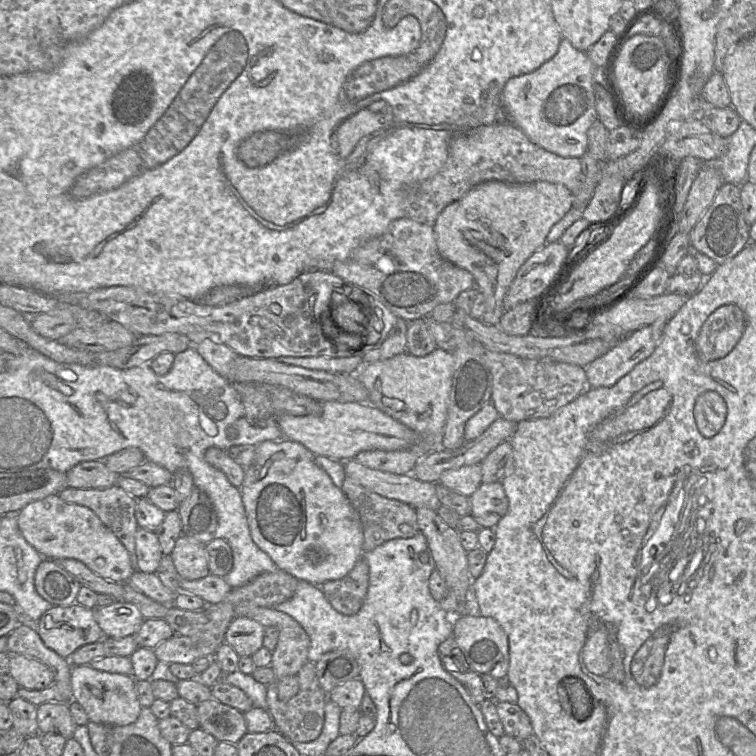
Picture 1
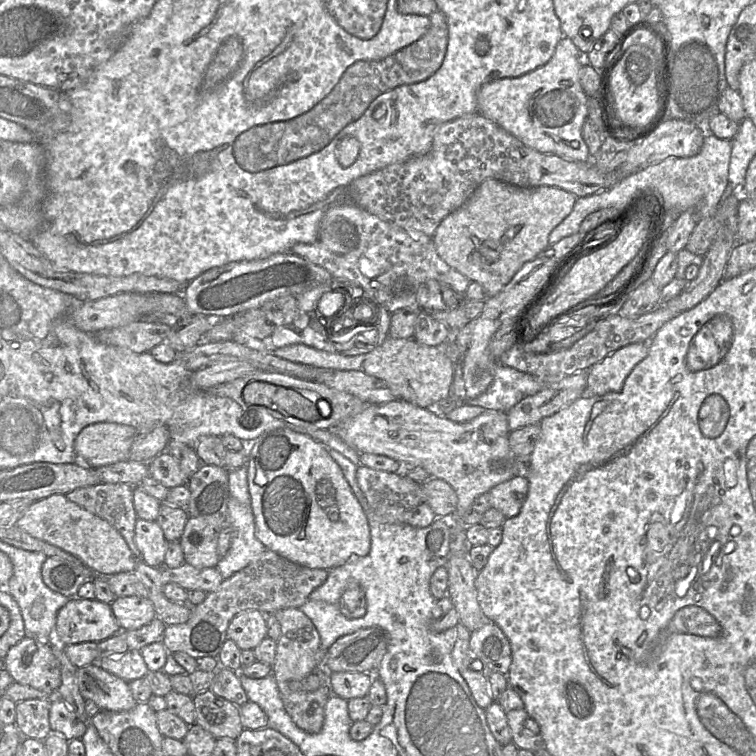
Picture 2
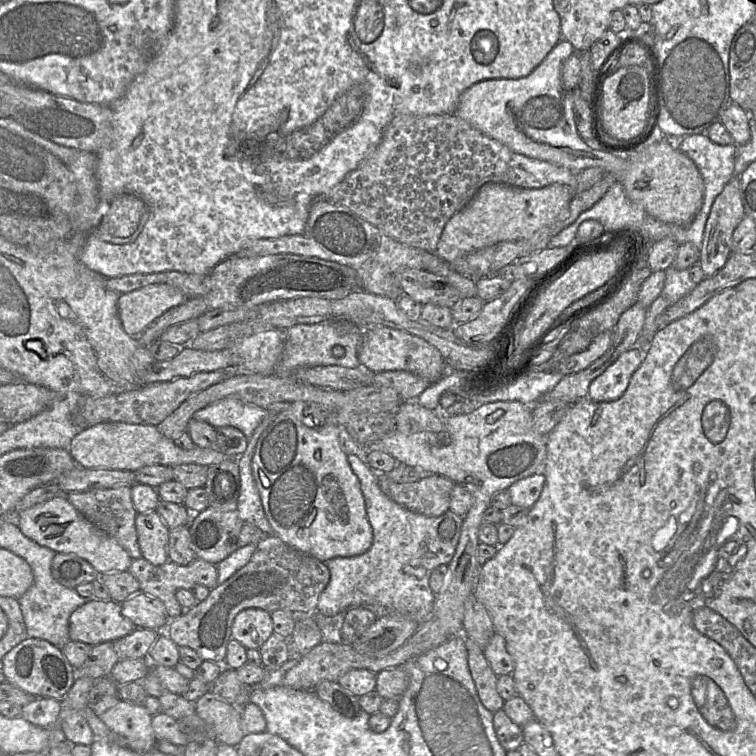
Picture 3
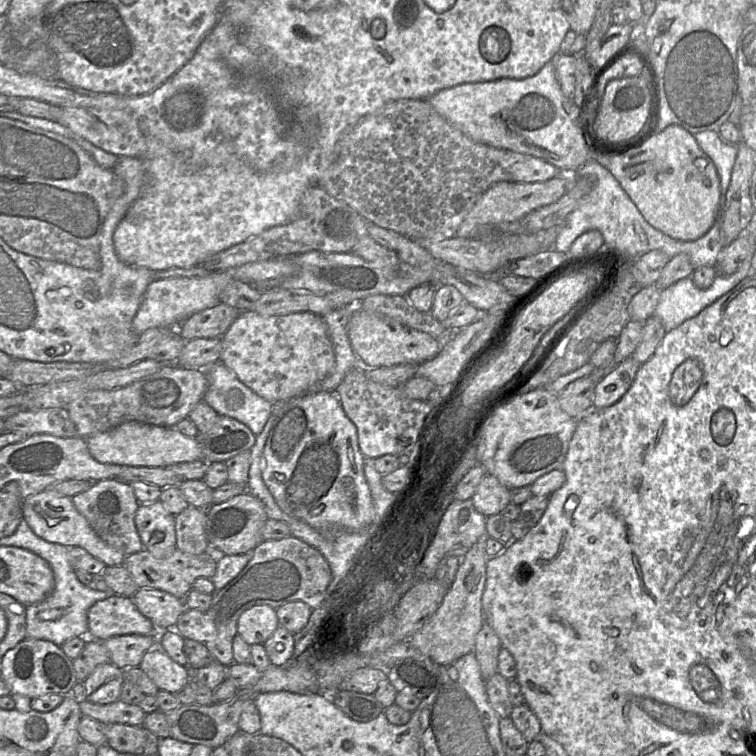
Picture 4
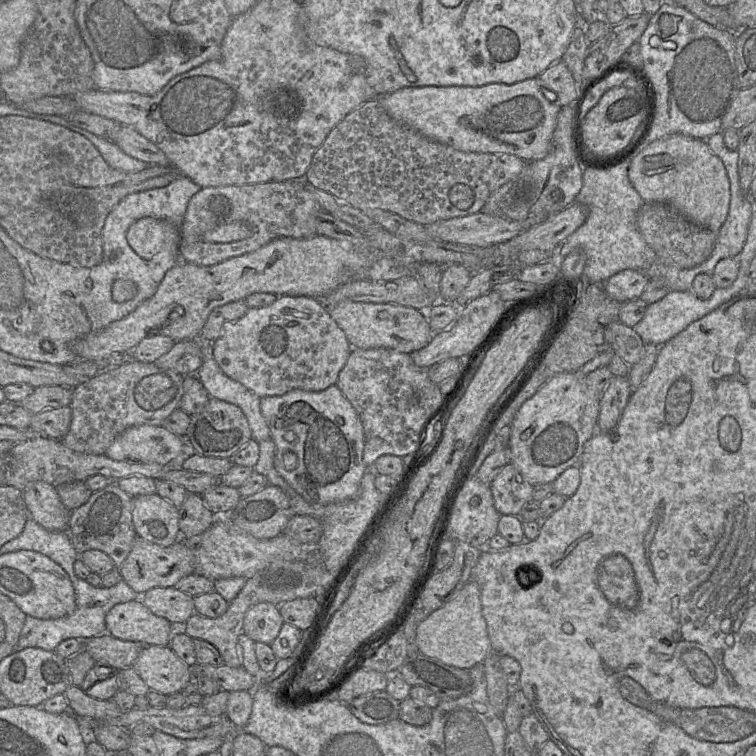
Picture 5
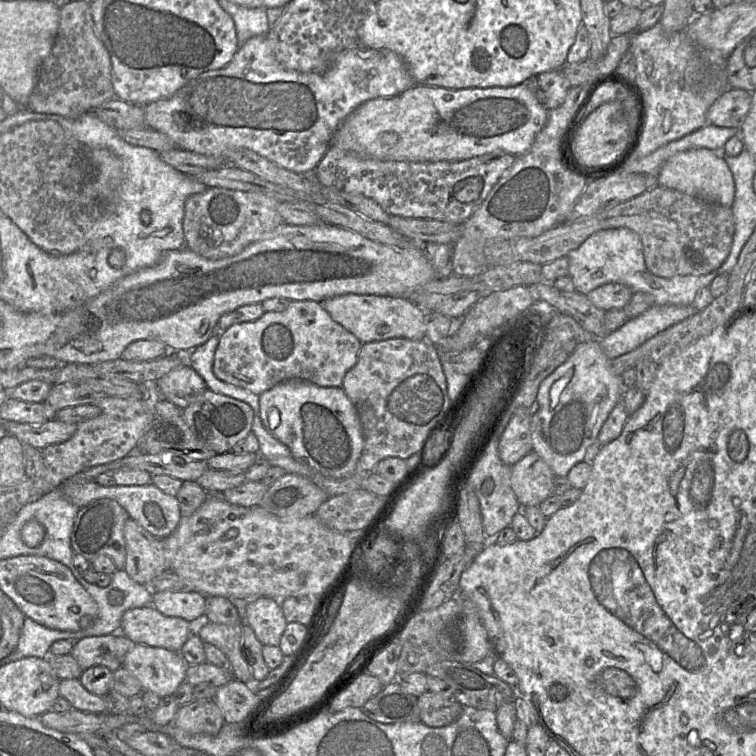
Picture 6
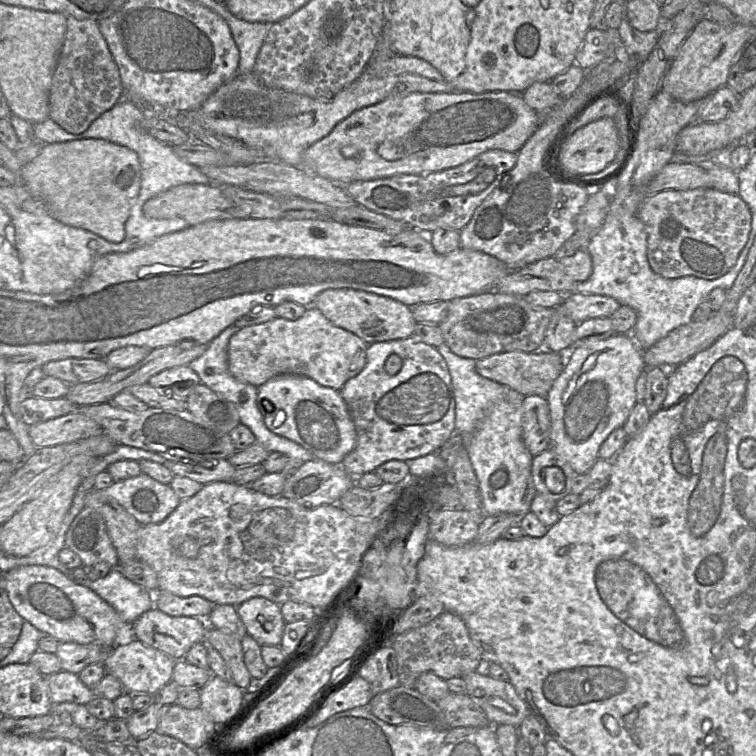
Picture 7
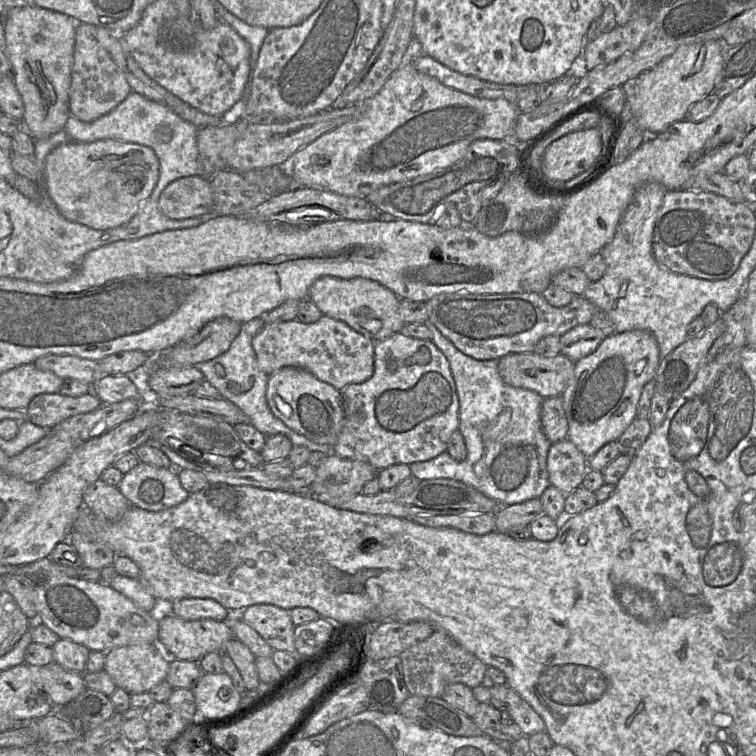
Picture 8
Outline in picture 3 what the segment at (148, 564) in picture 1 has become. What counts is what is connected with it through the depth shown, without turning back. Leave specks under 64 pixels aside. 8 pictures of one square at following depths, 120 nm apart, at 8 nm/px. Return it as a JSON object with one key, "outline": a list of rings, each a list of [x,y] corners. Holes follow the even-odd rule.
{"outline":[[[158,512],[138,513],[135,525],[142,557],[155,566],[168,562],[170,529]]]}

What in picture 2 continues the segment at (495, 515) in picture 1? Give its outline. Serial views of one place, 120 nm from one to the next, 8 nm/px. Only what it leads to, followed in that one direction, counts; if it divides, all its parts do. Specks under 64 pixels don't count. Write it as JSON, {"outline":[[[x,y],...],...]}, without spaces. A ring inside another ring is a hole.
{"outline":[[[517,476],[494,486],[489,492],[491,508],[500,511],[507,519],[519,514],[528,493],[529,482],[525,476]]]}

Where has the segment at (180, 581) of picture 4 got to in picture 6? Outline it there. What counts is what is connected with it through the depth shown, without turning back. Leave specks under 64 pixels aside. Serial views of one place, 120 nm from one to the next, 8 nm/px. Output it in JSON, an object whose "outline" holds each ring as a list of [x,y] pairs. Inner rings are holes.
{"outline":[[[132,518],[125,523],[124,537],[127,551],[124,570],[134,581],[149,586],[153,579],[168,569],[163,540],[153,536]]]}

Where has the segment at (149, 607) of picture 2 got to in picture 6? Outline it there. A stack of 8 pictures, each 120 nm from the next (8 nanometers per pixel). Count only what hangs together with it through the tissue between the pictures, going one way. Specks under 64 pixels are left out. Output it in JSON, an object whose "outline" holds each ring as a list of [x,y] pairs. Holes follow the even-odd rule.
{"outline":[[[191,591],[153,592],[152,605],[165,616],[191,622],[205,614],[206,596]]]}

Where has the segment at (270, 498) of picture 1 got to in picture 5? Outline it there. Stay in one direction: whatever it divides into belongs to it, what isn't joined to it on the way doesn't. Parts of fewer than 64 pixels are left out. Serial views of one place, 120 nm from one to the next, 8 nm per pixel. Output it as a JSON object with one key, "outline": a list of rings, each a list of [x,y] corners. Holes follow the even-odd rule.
{"outline":[[[336,385],[317,392],[292,390],[280,396],[262,397],[261,412],[275,443],[275,470],[307,503],[329,504],[358,495],[367,468],[363,460],[364,430],[357,411]]]}

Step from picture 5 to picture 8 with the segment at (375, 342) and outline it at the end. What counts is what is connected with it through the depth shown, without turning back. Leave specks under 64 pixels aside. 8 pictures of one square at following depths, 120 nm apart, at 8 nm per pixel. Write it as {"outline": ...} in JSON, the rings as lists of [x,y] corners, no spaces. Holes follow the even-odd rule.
{"outline":[[[324,276],[316,280],[308,292],[310,299],[325,315],[340,320],[352,329],[379,342],[401,332],[405,326],[399,313],[400,299],[394,292],[366,278],[340,279]]]}

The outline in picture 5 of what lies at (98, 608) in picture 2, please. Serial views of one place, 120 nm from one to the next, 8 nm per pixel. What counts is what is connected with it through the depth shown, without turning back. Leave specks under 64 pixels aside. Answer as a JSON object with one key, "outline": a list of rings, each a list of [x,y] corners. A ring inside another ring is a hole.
{"outline":[[[141,599],[113,606],[105,624],[107,633],[122,640],[159,646],[171,641],[171,622],[153,614]]]}

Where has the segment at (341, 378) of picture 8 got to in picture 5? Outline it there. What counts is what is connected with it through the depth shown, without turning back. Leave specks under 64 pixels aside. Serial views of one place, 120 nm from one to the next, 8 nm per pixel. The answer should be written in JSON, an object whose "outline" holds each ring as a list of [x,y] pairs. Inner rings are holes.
{"outline":[[[278,296],[276,301],[269,306],[249,308],[246,314],[240,319],[224,324],[220,335],[212,343],[212,353],[214,359],[223,373],[229,378],[244,385],[260,398],[266,396],[280,396],[292,390],[317,392],[335,385],[337,383],[339,373],[345,366],[352,350],[353,349],[347,340],[345,333],[332,318],[329,310],[322,305],[318,299],[306,296]]]}

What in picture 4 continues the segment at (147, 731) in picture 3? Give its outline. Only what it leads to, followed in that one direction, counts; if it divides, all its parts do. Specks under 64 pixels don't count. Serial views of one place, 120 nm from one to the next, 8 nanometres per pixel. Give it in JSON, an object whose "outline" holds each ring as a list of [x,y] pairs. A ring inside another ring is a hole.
{"outline":[[[83,683],[76,684],[70,696],[79,702],[83,717],[91,717],[102,723],[141,726],[146,716],[139,705],[126,704],[120,699],[104,705],[86,700]]]}

